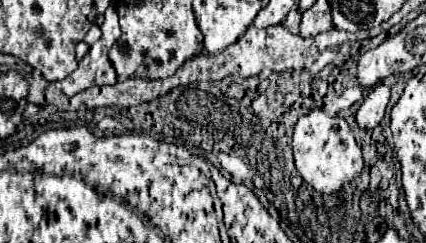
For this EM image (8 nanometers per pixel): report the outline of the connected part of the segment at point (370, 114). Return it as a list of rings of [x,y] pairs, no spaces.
[[[386,83],[372,87],[370,93],[366,95],[366,99],[362,101],[358,113],[356,113],[358,127],[374,129],[382,121],[388,101],[390,101],[390,87]]]

